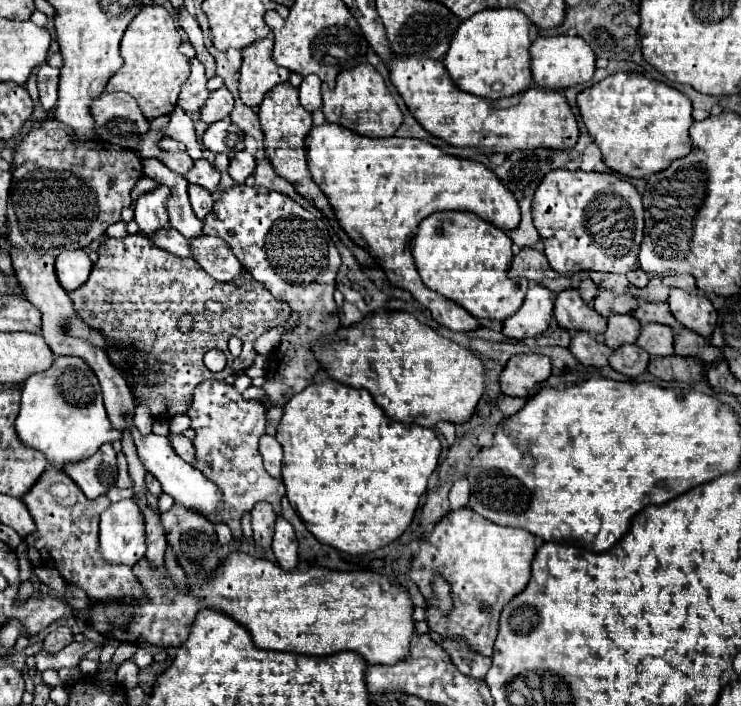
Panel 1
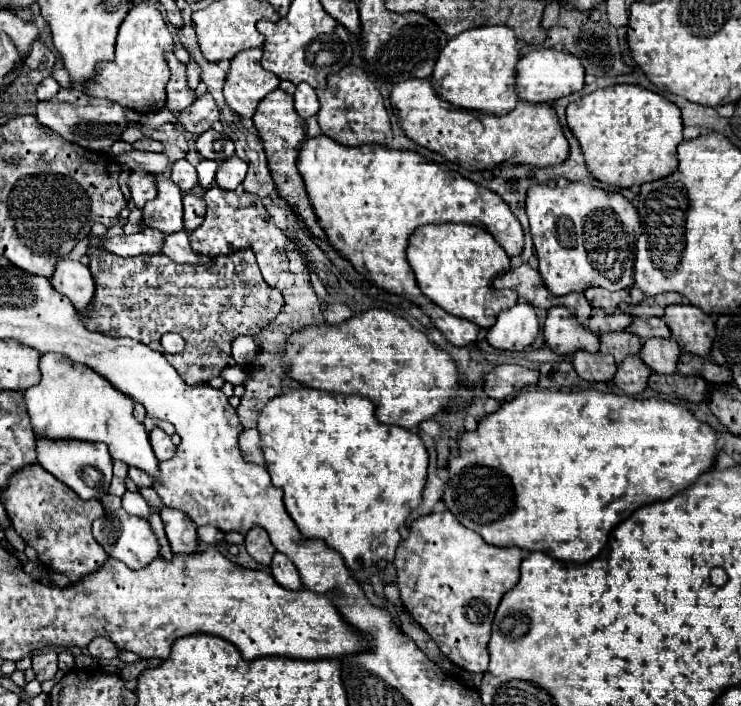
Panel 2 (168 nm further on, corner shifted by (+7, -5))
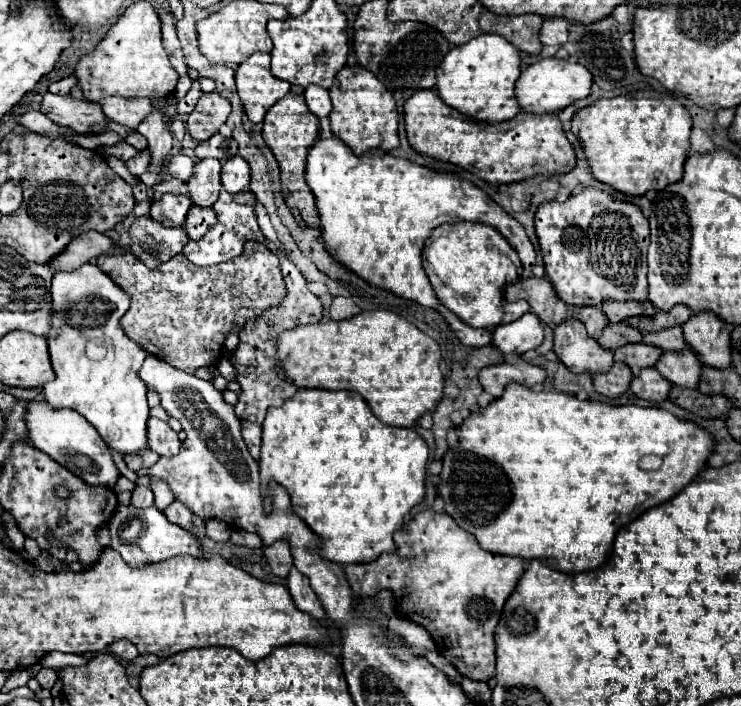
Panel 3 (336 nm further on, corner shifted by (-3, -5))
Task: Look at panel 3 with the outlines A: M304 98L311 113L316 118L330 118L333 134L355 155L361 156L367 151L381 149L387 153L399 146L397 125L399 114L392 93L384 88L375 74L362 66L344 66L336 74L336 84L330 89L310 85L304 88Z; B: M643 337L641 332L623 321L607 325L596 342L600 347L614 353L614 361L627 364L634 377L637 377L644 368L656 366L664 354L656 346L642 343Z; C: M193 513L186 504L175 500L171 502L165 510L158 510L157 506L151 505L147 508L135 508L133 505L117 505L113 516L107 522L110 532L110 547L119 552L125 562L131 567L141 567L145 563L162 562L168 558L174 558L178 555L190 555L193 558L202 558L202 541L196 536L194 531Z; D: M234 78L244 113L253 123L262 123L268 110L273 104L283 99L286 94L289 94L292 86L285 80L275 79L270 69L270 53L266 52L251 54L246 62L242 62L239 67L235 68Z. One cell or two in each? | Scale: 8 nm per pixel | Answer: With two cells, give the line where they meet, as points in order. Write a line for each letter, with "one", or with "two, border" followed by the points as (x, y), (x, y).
A: two, border (328, 89), (331, 101), (331, 110), (328, 113), (328, 117)
B: two, border (641, 343), (628, 343), (619, 347), (614, 352)
C: two, border (162, 510), (162, 513), (172, 523), (192, 532)
D: one

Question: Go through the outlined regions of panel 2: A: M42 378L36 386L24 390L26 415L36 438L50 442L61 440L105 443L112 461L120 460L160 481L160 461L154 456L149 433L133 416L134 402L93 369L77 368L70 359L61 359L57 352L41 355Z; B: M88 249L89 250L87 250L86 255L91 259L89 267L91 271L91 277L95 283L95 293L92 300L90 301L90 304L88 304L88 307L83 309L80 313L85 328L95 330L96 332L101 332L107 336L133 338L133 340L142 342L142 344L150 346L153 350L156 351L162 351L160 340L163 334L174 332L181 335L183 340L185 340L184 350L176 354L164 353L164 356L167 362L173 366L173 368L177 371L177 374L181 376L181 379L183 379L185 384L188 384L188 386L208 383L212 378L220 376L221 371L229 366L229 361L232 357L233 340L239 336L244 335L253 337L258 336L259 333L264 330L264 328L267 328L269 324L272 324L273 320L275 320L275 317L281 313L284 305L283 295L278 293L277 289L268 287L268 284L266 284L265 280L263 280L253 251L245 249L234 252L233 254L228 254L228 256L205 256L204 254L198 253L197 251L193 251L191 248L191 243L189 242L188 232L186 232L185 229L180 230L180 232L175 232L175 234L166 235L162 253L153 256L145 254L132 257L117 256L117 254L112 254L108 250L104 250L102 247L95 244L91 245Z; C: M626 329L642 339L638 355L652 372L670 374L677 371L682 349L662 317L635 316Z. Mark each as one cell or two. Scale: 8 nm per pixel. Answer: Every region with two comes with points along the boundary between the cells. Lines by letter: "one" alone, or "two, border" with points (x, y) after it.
A: one
B: two, border (162, 253), (178, 263), (190, 266), (209, 266), (214, 257)
C: two, border (671, 338), (654, 336), (647, 337), (642, 341)

